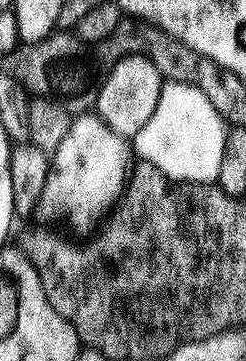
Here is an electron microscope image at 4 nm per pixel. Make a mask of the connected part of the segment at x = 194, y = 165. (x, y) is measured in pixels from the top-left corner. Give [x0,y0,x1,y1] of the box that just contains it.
[132,82,228,183]

